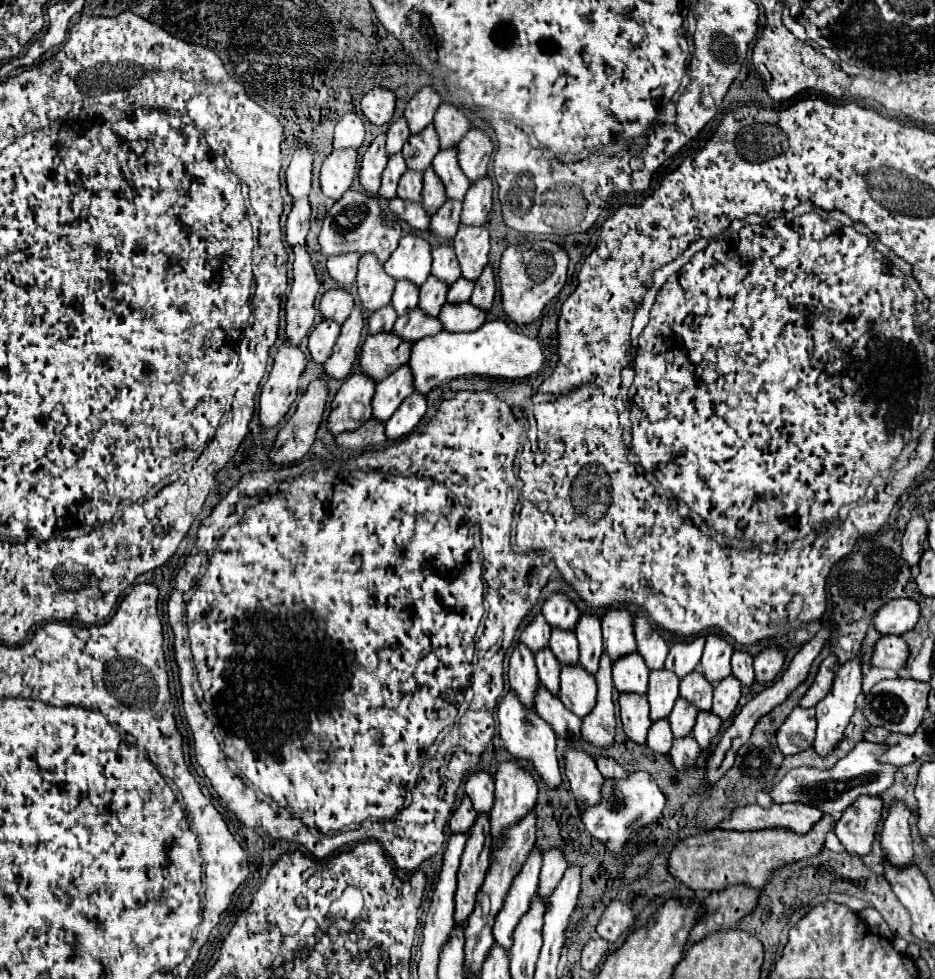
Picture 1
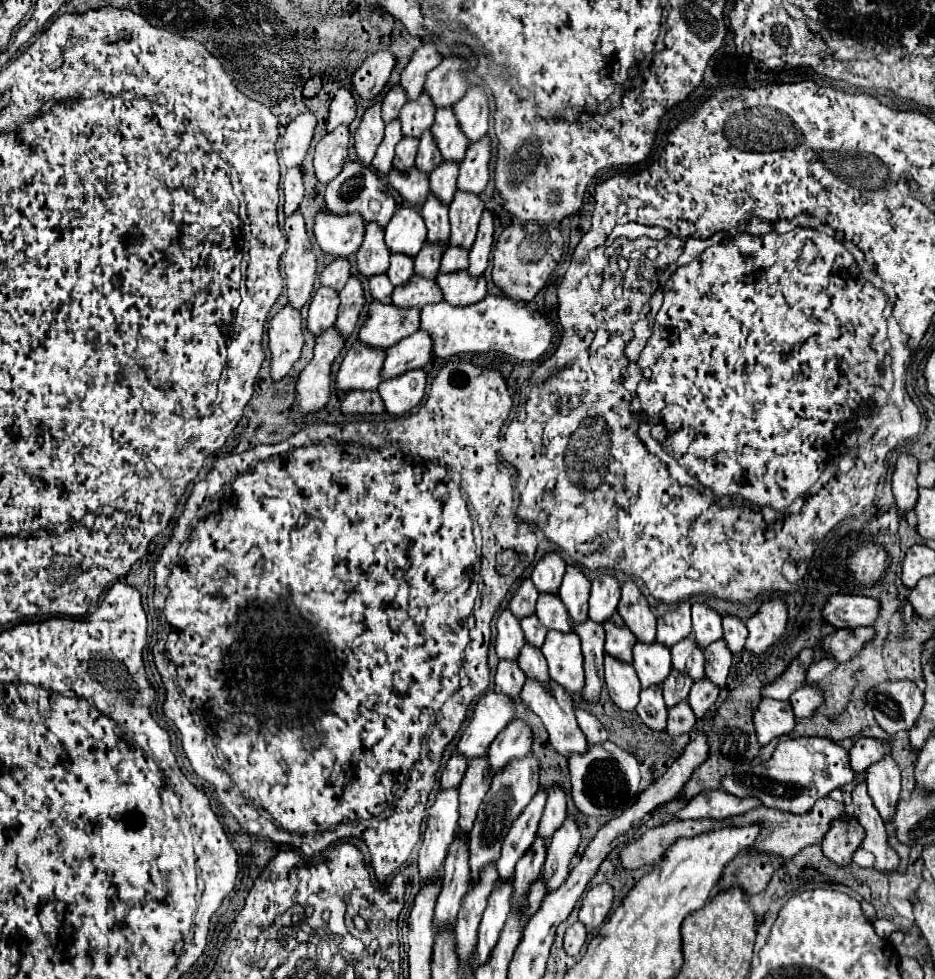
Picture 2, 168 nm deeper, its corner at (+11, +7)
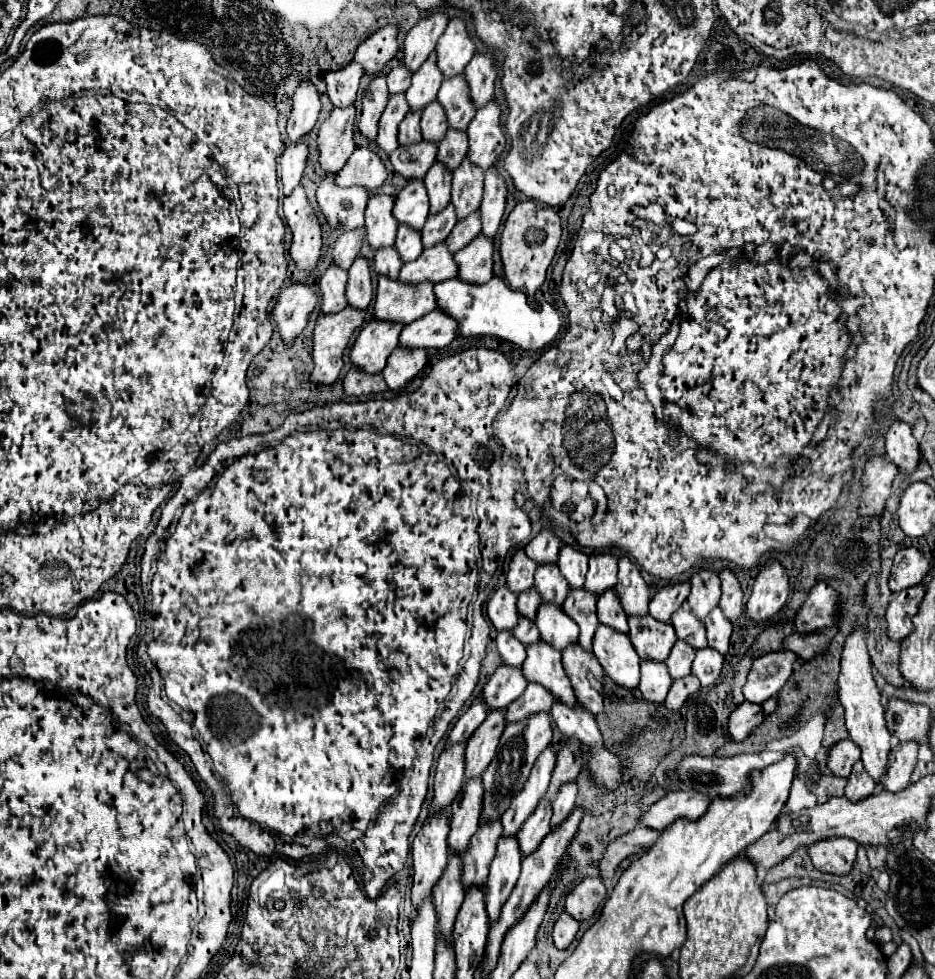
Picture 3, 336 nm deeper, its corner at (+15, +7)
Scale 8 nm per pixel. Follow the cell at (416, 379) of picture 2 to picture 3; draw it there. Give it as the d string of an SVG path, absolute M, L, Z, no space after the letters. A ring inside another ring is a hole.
M397 346L391 352L387 366L383 368L383 376L385 376L387 386L391 390L403 388L411 378L415 378L423 370L425 364L427 364L427 350Z

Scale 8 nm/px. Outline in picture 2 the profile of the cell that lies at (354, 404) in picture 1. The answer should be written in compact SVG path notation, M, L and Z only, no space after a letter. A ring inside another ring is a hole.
M355 342L341 362L337 372L335 390L337 394L347 394L351 390L377 390L379 370L385 360L385 352L369 350L369 346Z

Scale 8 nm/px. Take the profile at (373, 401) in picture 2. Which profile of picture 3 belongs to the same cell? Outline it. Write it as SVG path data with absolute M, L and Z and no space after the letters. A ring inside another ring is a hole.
M351 368L347 376L343 378L345 394L351 398L363 398L363 396L377 396L387 390L387 384L383 380L383 374L369 374L359 368Z

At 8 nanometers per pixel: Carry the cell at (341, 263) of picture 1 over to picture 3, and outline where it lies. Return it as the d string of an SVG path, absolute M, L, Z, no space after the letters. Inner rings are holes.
M327 174L317 188L319 212L327 218L331 228L339 228L341 232L363 226L369 192L363 186L337 186L335 176L337 174Z

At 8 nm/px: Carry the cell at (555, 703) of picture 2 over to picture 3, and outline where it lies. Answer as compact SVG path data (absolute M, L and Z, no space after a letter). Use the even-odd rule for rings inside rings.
M539 640L537 644L527 646L527 658L523 662L523 668L529 682L541 682L555 698L561 698L561 702L569 702L573 706L575 692L565 674L559 650Z

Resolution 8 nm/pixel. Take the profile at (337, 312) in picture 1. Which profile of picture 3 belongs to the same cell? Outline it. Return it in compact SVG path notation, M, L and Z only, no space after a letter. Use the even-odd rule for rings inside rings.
M355 228L339 236L335 250L333 250L333 262L337 262L341 268L349 270L353 260L357 258L361 244L365 240L365 228Z

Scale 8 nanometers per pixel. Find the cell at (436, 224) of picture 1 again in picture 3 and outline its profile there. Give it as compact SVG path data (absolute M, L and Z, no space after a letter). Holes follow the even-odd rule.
M447 128L443 140L439 142L439 158L445 162L445 166L449 166L451 170L455 170L461 160L465 158L467 154L467 134L465 130L459 130L459 128Z

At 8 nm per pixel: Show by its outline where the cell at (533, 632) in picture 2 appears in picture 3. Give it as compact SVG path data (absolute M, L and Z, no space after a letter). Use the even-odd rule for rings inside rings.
M531 586L529 590L523 590L523 592L519 594L519 602L517 602L519 614L525 614L527 618L535 618L539 604L541 604L541 596L539 596L539 592L535 590L535 586Z

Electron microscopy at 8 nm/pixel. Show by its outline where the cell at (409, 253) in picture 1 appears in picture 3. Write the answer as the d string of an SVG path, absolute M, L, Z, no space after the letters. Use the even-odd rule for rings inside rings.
M411 178L407 182L407 186L399 192L395 200L393 214L399 222L405 222L415 230L421 230L421 226L425 224L425 218L429 216L429 196L423 180Z

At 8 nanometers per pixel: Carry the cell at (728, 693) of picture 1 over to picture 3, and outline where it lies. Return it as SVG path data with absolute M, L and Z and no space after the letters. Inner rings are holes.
M715 606L707 614L705 626L707 626L709 646L713 646L715 650L721 650L721 654L725 654L727 648L729 648L729 636L733 632L733 624L725 618L725 614L723 614L723 610L719 606Z

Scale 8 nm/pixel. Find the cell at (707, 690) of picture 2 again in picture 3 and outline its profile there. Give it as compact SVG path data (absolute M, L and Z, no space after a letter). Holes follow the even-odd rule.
M705 646L705 648L697 650L697 654L695 654L693 674L697 674L697 678L701 680L703 686L711 686L717 682L717 678L721 674L721 666L723 666L723 654Z

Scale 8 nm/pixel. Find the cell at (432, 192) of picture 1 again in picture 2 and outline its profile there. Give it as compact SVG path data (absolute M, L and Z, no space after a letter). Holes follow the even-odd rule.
M427 130L419 142L415 166L417 166L417 170L431 174L439 164L441 164L441 158L437 158L437 146L433 146L433 138L429 138L429 130Z

